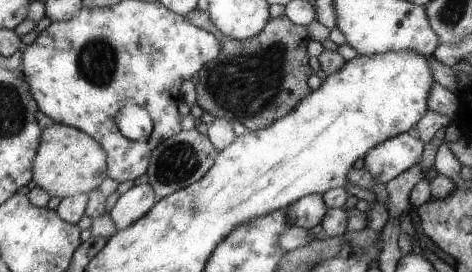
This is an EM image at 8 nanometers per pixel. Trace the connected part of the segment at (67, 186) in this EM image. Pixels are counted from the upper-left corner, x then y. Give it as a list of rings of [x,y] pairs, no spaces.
[[[58,122],[45,129],[41,150],[34,163],[34,181],[52,196],[65,199],[91,193],[110,176],[109,170],[109,152],[90,133]]]

